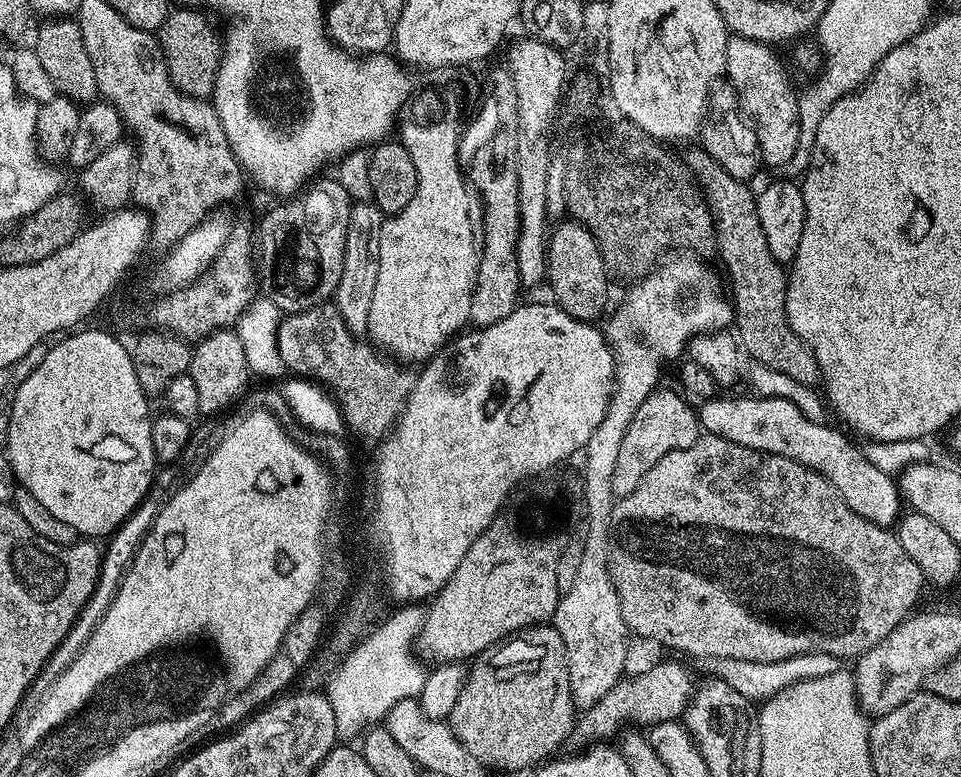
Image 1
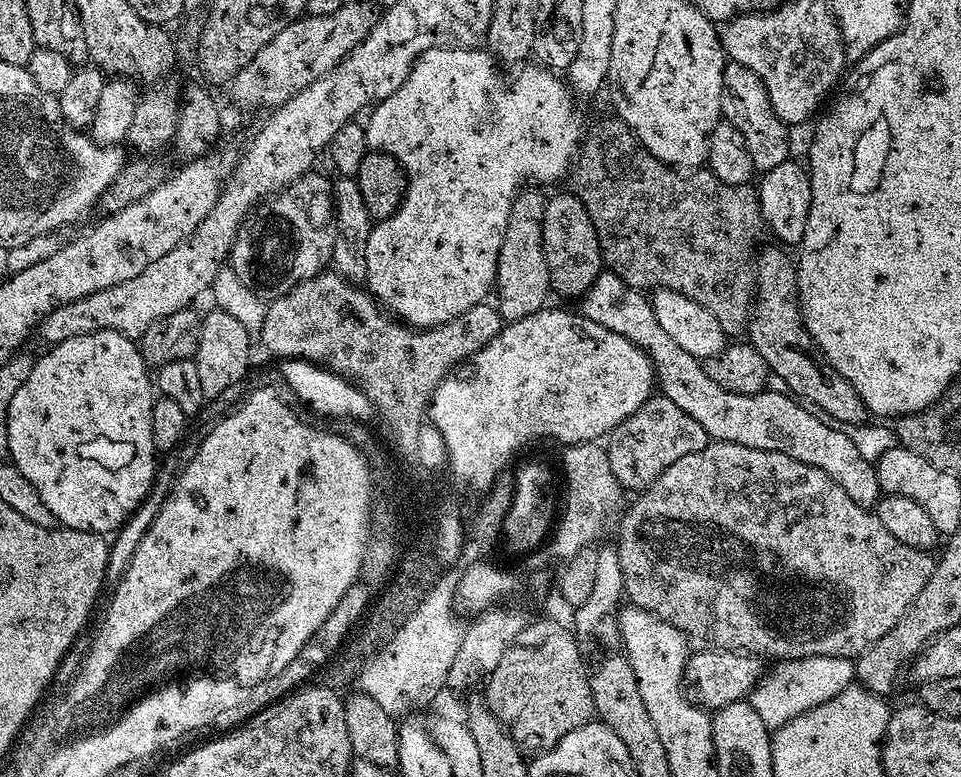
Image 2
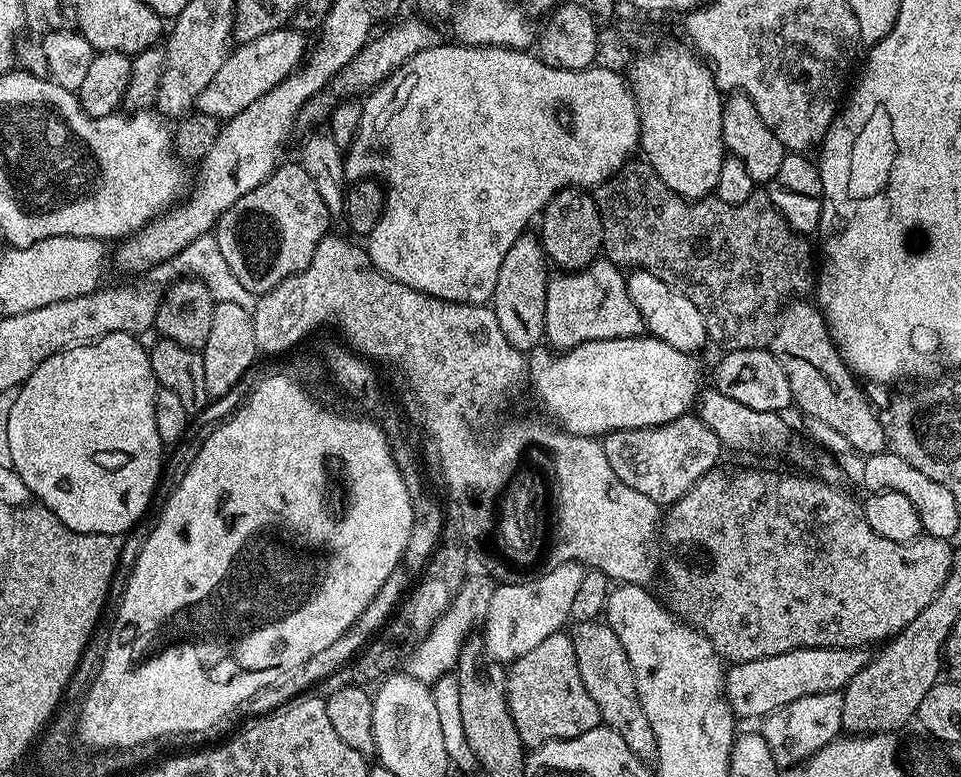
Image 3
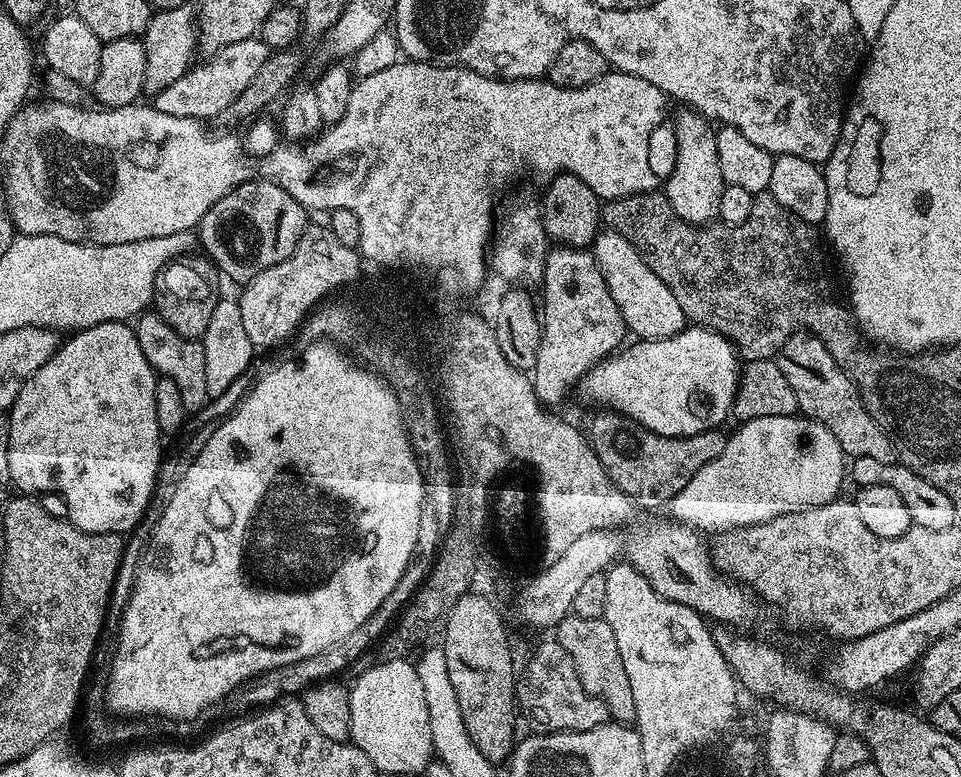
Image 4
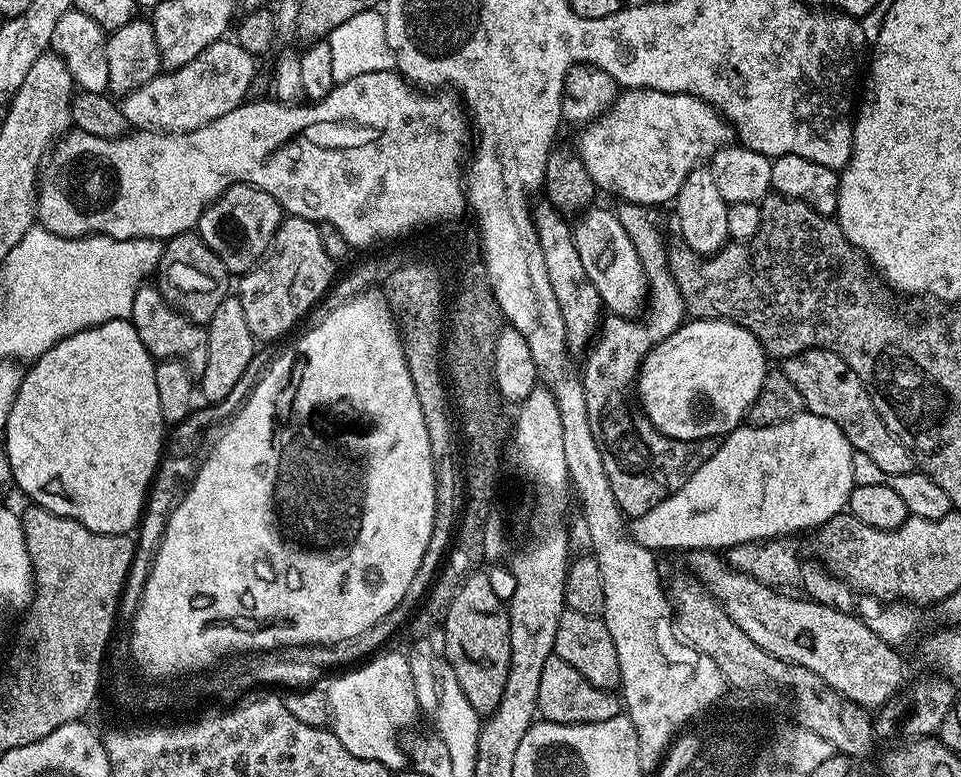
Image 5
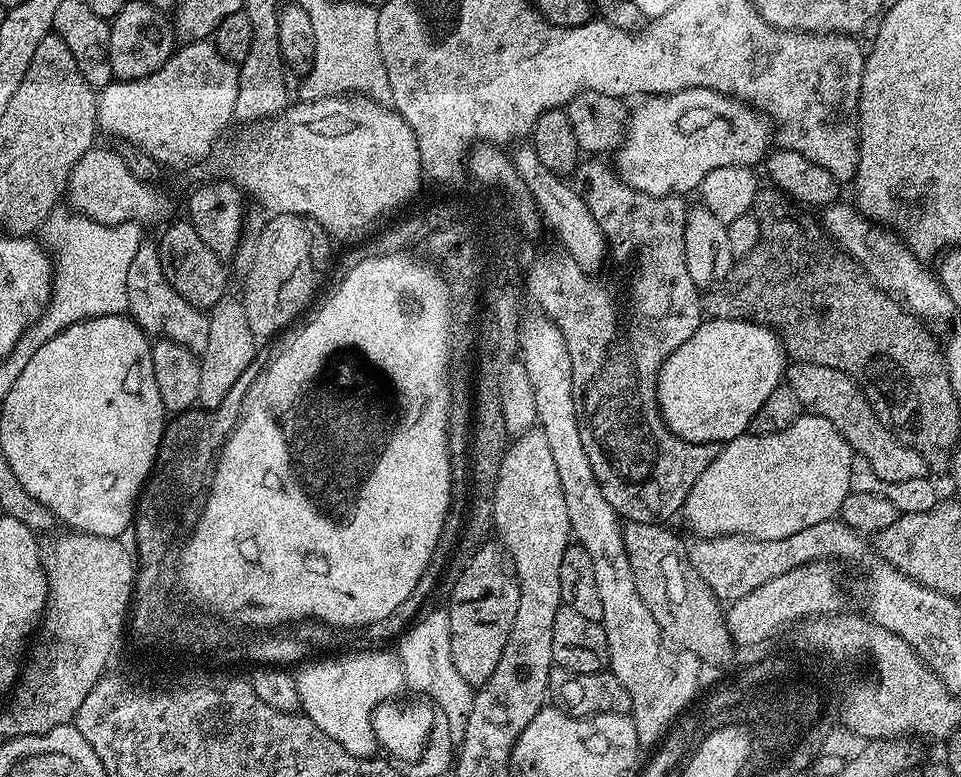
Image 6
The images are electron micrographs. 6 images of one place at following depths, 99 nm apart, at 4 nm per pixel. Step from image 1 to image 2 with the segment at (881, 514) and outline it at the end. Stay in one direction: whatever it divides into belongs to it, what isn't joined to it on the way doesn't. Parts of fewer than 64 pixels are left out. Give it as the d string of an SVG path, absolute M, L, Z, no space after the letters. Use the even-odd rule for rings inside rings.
M604 270L583 296L582 304L582 314L587 320L614 334L622 334L622 338L634 342L634 346L647 354L652 361L659 391L670 398L678 410L686 410L686 414L690 414L690 418L694 418L694 422L698 422L698 426L702 426L713 441L734 442L806 462L838 482L838 486L842 486L842 490L846 490L846 494L850 494L850 498L854 498L854 502L863 508L871 509L880 499L882 493L873 461L860 457L858 446L850 442L847 431L833 426L827 419L793 399L787 391L776 393L765 390L747 396L722 390L722 386L706 374L703 363L682 350L662 330L655 318L651 299L641 289L632 288L618 274Z

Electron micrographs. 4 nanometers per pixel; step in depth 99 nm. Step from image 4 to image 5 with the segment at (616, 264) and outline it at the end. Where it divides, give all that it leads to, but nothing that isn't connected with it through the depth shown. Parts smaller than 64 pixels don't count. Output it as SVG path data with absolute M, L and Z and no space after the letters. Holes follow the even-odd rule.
M592 206L579 217L574 224L572 241L578 250L578 258L582 260L582 270L586 278L598 290L601 305L611 315L631 316L641 315L648 298L648 282L644 277L644 267L640 261L634 242L616 217L615 211L610 207L596 208Z

